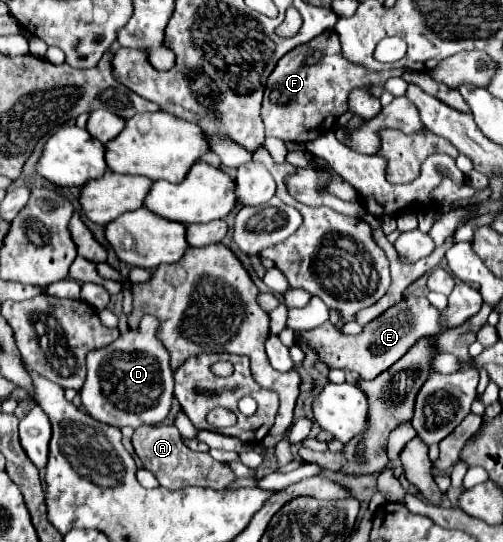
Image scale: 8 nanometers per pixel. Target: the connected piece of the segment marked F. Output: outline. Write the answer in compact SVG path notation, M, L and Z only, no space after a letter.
M323 31L319 37L311 39L305 45L299 45L291 49L283 59L279 59L275 71L269 75L267 89L263 95L263 107L261 107L261 119L265 123L265 135L277 137L283 141L293 143L307 143L323 135L325 131L331 131L337 117L347 113L347 95L355 87L373 87L383 85L389 77L403 77L405 81L417 83L425 93L437 97L439 101L447 103L449 107L471 113L467 103L463 103L463 97L457 89L449 89L443 83L435 83L427 73L415 73L407 69L393 69L393 71L367 71L365 67L359 67L355 63L347 63L343 59L341 47L339 47L339 35L335 31Z

